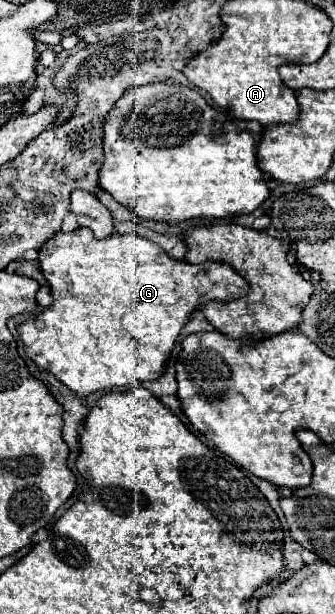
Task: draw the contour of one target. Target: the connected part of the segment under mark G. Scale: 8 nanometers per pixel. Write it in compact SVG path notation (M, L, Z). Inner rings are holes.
M80 227L72 233L54 235L40 249L40 267L52 289L54 303L36 319L18 327L26 355L40 371L52 373L78 397L114 387L134 387L144 381L156 381L170 358L170 351L184 329L190 315L208 301L240 299L248 291L248 283L226 263L192 265L174 261L158 245L134 235L114 233L108 239L96 239L90 229Z

